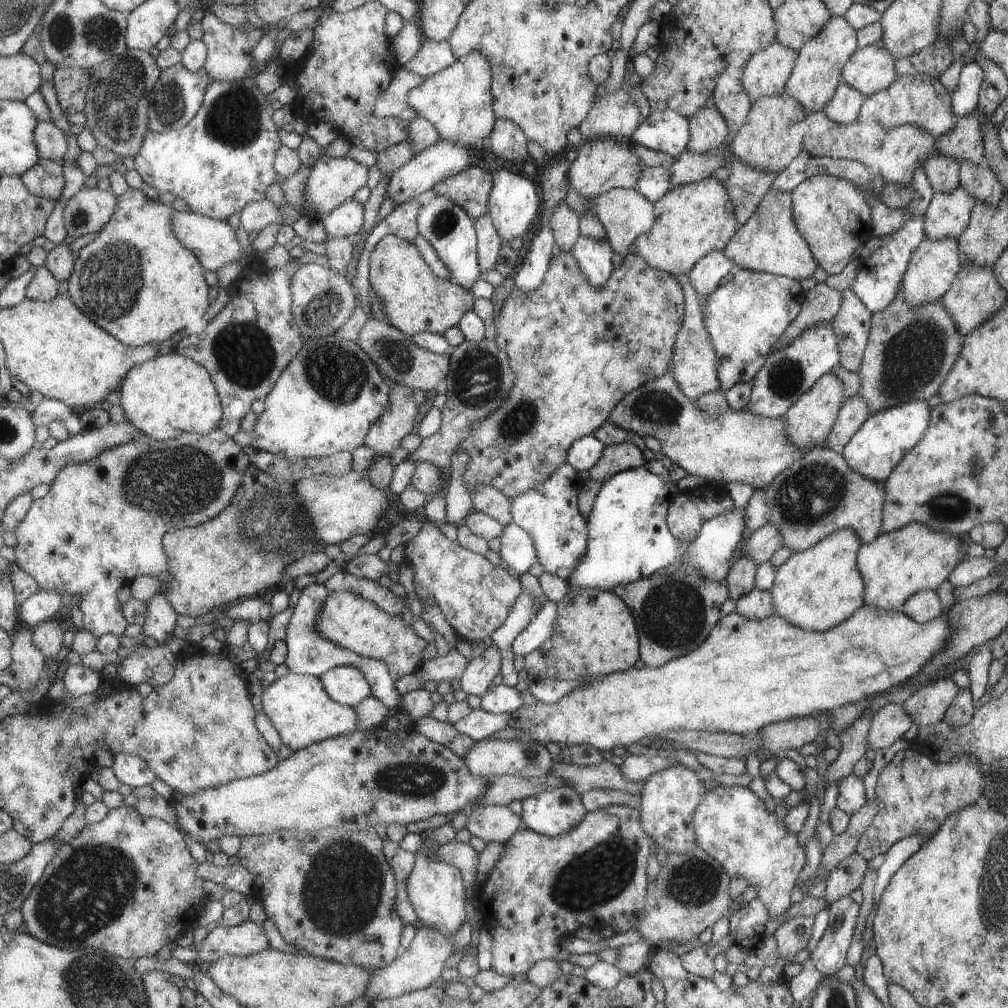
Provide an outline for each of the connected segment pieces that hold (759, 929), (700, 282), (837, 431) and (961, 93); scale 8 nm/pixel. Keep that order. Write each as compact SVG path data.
M756 897L740 910L734 911L729 920L729 934L736 940L748 940L753 936L763 936L769 921L767 906Z
M715 250L698 260L687 275L700 296L709 295L718 288L720 280L735 268L734 262L723 250Z
M862 395L848 397L846 404L841 408L841 414L834 425L833 433L829 434L829 448L840 454L869 415L868 403Z
M976 61L965 64L960 73L959 84L953 94L953 113L959 117L974 113L978 108L980 84L985 72Z

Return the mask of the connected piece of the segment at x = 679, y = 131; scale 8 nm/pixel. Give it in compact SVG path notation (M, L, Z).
M652 111L634 131L632 144L660 151L674 158L688 148L689 119L678 111Z

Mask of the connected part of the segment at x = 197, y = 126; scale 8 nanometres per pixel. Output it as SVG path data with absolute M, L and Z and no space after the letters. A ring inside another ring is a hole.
M246 77L241 81L234 82L220 82L214 81L207 88L206 94L203 98L202 106L200 110L196 113L196 116L183 126L181 129L175 131L166 131L164 133L159 133L156 131L146 132L144 135L140 150L135 156L135 170L140 174L142 180L151 186L152 188L157 188L160 193L172 192L176 195L176 198L180 200L185 200L190 206L194 213L199 215L206 215L212 217L213 219L228 219L232 214L240 214L242 209L245 208L249 202L254 202L265 198L266 188L270 186L276 180L276 168L274 166L276 162L277 150L281 148L282 143L278 137L279 128L272 121L273 109L270 106L266 106L265 96L260 92L256 82L251 77Z

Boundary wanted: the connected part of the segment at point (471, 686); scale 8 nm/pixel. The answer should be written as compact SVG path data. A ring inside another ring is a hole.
M494 644L486 646L477 658L473 657L460 678L461 689L466 694L485 695L503 664L501 650Z

